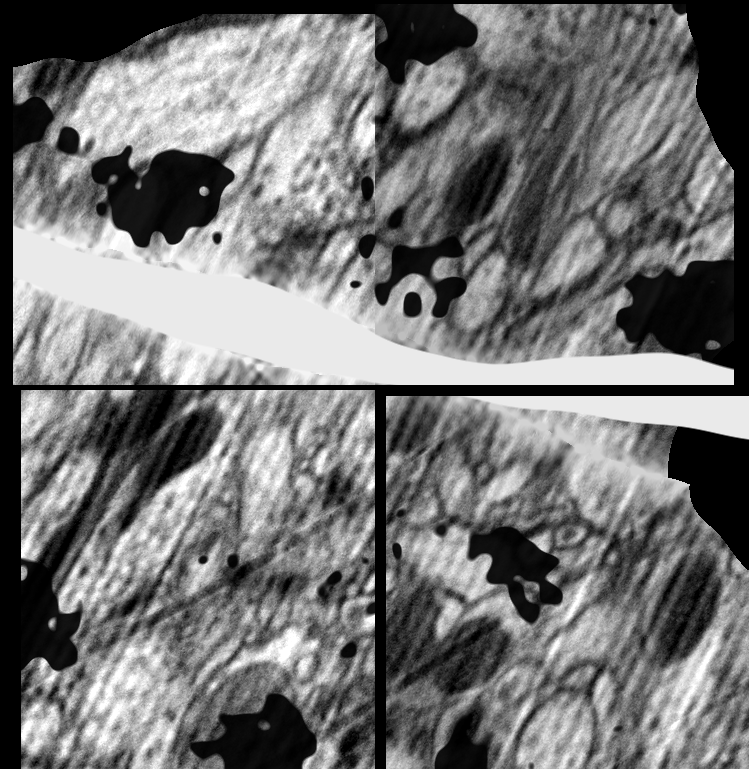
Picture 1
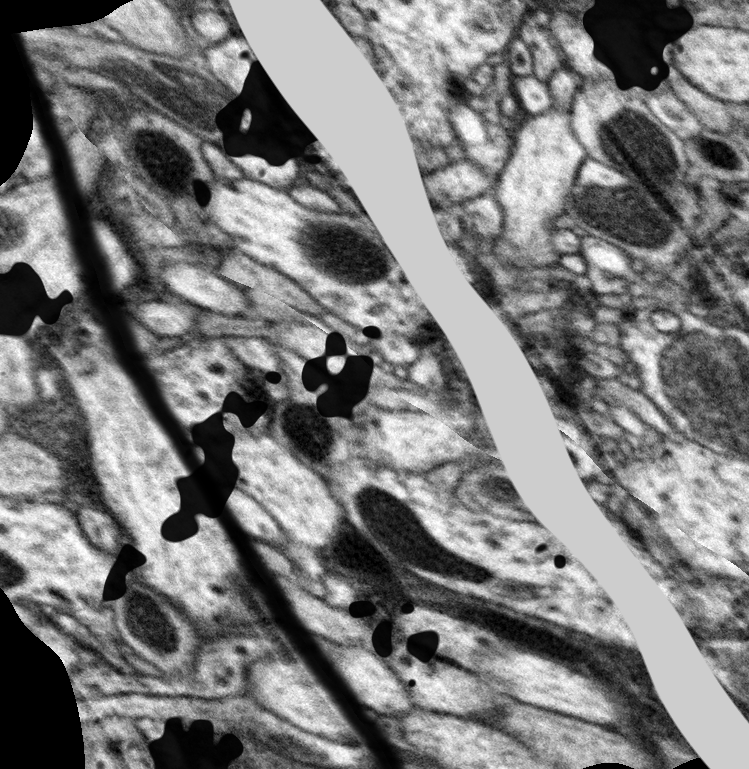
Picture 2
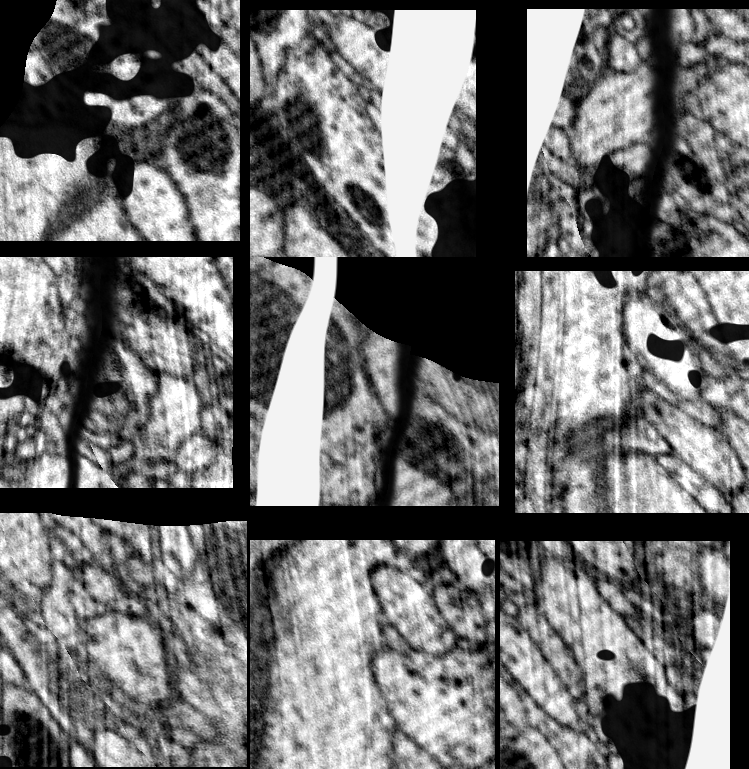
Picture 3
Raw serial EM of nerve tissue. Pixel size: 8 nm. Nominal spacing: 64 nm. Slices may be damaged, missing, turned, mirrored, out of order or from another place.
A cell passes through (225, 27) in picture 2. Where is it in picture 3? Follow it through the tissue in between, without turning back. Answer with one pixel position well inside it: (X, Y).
(103, 589)

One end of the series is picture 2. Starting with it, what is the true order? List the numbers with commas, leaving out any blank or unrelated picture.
2, 1, 3

